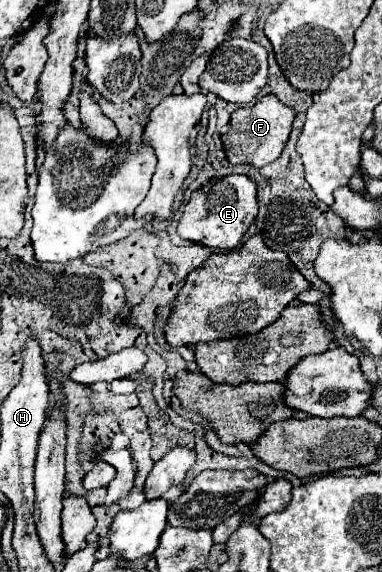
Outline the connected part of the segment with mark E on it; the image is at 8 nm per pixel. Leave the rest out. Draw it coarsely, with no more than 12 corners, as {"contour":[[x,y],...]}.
{"contour":[[227,175],[193,191],[181,239],[233,249],[257,215],[255,183]]}

